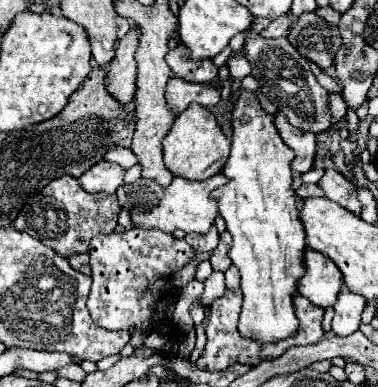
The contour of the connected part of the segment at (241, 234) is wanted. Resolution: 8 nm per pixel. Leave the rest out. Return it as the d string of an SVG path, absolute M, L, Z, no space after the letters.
M241 92L233 110L231 156L223 168L231 182L215 190L213 198L217 198L219 216L225 218L227 230L233 234L229 258L241 272L243 308L239 334L263 344L281 342L299 330L293 296L299 278L307 270L303 264L307 244L291 188L293 174L289 164L293 156L293 150L279 138L273 116L261 110L255 92Z

